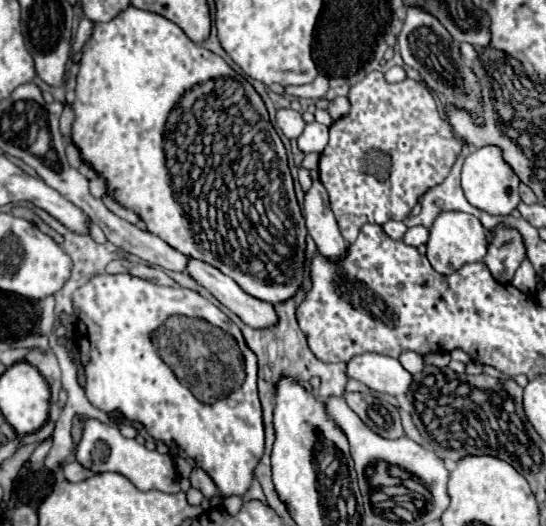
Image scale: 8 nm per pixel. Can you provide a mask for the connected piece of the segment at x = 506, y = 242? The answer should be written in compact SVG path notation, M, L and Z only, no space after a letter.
M500 223L488 233L488 251L484 263L498 283L510 283L514 271L524 259L526 247L518 229Z

